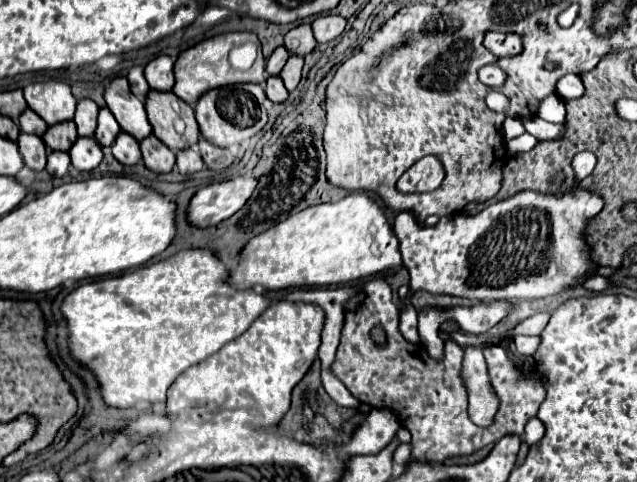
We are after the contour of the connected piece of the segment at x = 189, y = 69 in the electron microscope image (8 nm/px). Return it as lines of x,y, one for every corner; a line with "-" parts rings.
222,33
222,35
214,35
210,39
204,39
200,41
198,45
194,47
188,47
186,51
182,51
176,59
176,65
174,65
174,75
176,75
176,85
174,85
174,93
186,101
188,105
196,105
198,99
210,91
210,89
216,89
216,87
226,87
226,85
236,85
236,83
264,83
266,77
264,77
264,67
266,67
266,61
262,57
262,53
258,53
258,59
256,63
251,66
245,65
241,67
232,67
228,63
228,53
235,47
241,46
246,43
258,44
258,51
261,50
261,44
254,33

